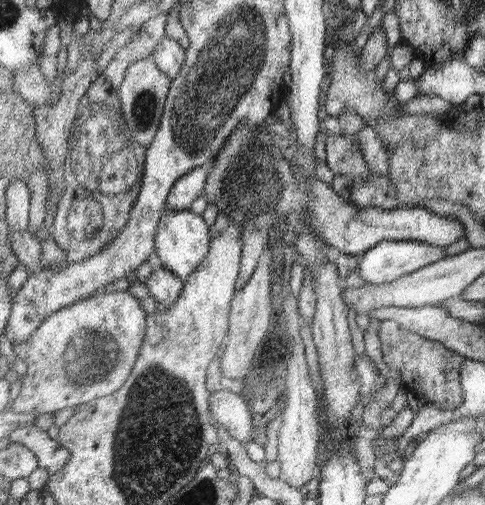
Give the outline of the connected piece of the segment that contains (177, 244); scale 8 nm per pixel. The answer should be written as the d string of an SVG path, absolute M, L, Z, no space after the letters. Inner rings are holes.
M167 207L156 232L155 261L185 281L208 257L211 238L211 226L206 223L203 214L198 215L190 210L180 211Z

